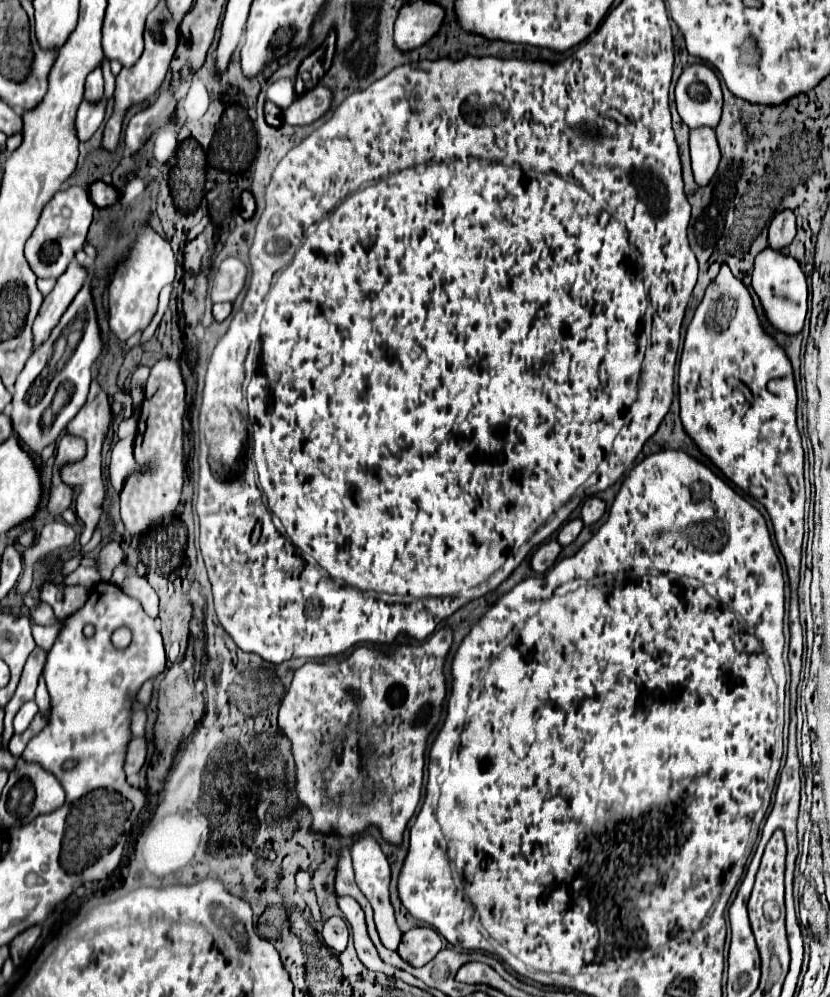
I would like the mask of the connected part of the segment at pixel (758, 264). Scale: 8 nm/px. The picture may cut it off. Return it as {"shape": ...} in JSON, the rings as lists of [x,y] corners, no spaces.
{"shape":[[[773,248],[761,250],[755,256],[755,264],[753,264],[753,290],[757,292],[769,322],[777,330],[785,334],[797,334],[803,330],[803,322],[807,316],[809,290],[807,290],[805,272],[797,264],[797,260],[793,260],[793,256],[787,256]]]}

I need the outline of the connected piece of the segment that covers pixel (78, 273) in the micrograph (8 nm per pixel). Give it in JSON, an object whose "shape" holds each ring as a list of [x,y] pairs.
{"shape":[[[73,260],[69,268],[59,276],[55,288],[43,298],[41,312],[33,322],[33,352],[49,338],[49,332],[59,324],[61,316],[65,314],[65,308],[73,302],[75,294],[81,290],[85,278],[87,278],[85,268]]]}

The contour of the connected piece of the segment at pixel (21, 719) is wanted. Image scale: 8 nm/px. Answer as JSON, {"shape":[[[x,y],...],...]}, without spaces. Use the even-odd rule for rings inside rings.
{"shape":[[[35,700],[25,702],[25,704],[21,706],[21,710],[17,712],[17,716],[15,716],[15,734],[23,732],[23,730],[31,724],[31,720],[35,718],[35,714],[37,714],[37,712],[39,712],[39,708],[37,708]]]}

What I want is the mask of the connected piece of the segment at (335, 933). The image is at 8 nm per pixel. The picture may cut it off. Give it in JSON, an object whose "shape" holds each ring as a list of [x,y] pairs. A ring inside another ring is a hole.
{"shape":[[[339,916],[327,918],[323,924],[323,930],[321,930],[321,938],[327,948],[331,948],[335,952],[343,952],[347,946],[347,938],[349,938],[349,928],[347,928],[345,920]]]}

